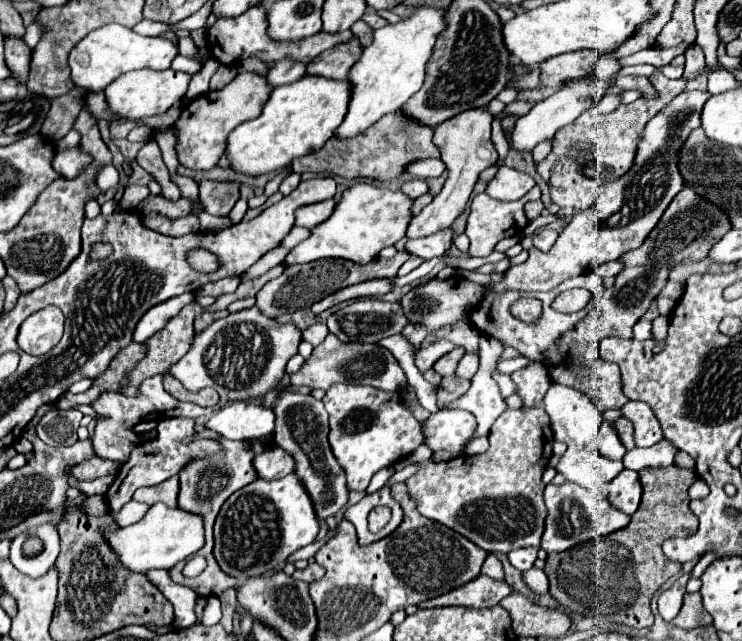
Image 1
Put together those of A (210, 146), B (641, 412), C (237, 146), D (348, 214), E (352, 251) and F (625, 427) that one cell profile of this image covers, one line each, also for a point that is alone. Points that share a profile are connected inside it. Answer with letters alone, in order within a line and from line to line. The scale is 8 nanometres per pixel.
A
B
C
D E
F

